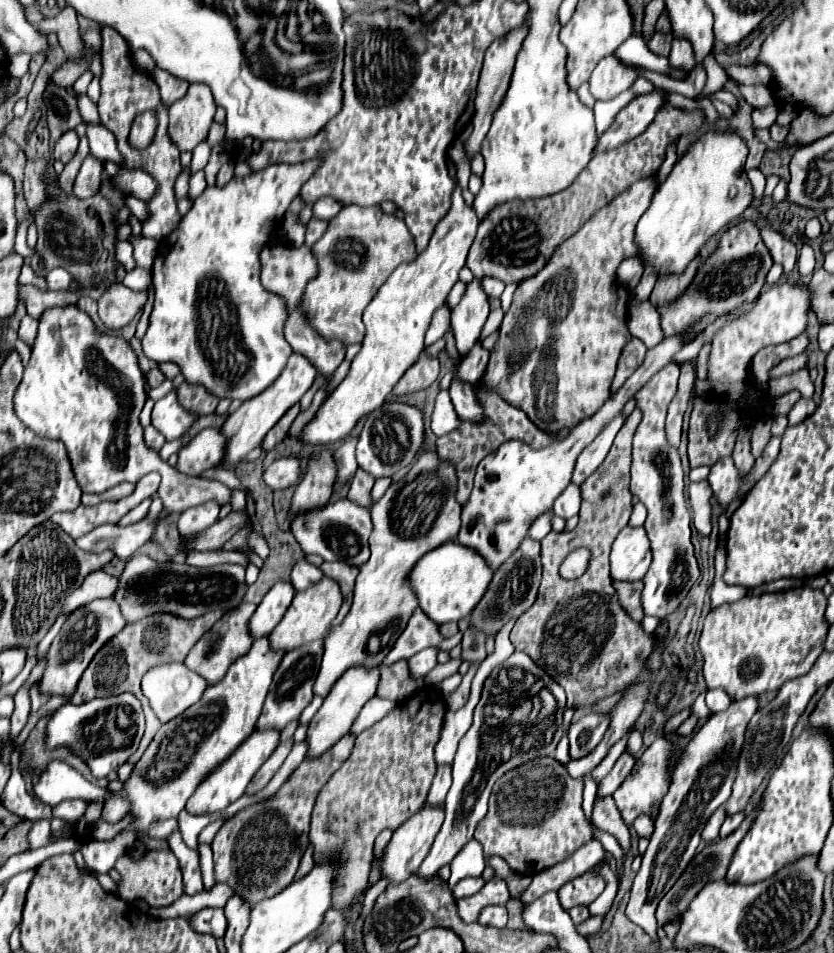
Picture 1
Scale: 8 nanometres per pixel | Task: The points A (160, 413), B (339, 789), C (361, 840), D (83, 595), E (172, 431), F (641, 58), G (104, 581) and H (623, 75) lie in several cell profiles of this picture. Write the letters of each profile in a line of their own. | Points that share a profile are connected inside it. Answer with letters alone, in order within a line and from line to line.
A E
B C
D G
F
H

